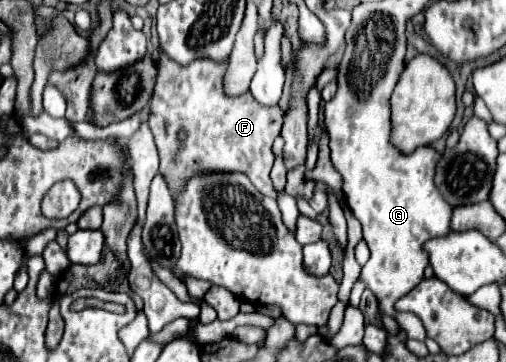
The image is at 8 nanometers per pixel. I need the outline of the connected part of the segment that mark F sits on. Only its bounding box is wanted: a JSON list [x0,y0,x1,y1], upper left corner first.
[149,52,283,198]

